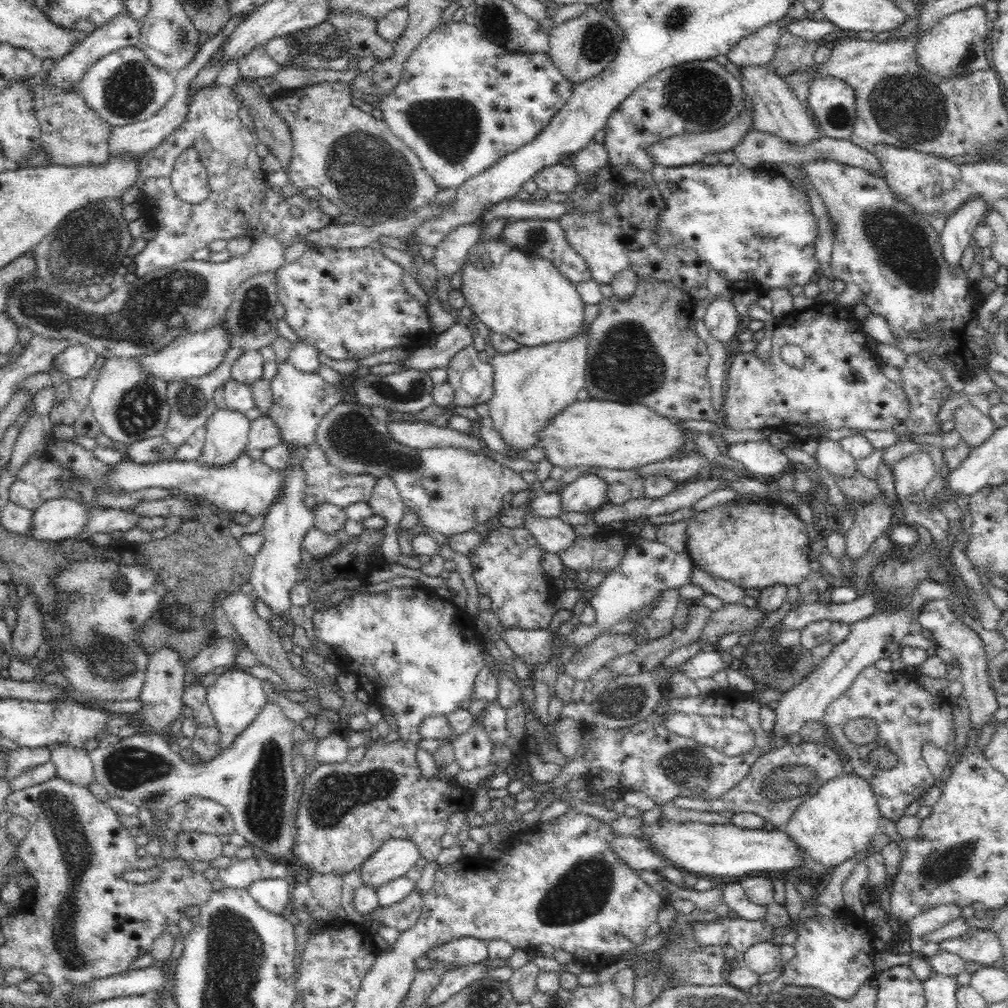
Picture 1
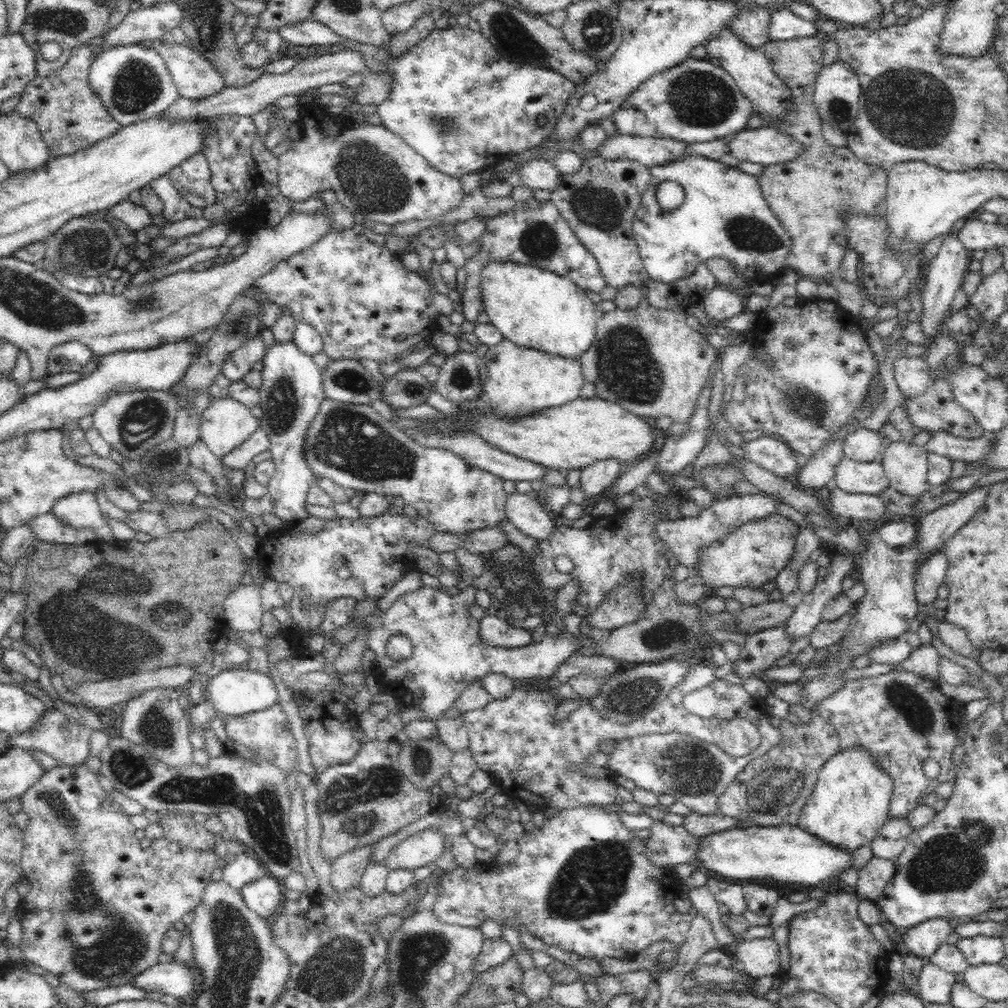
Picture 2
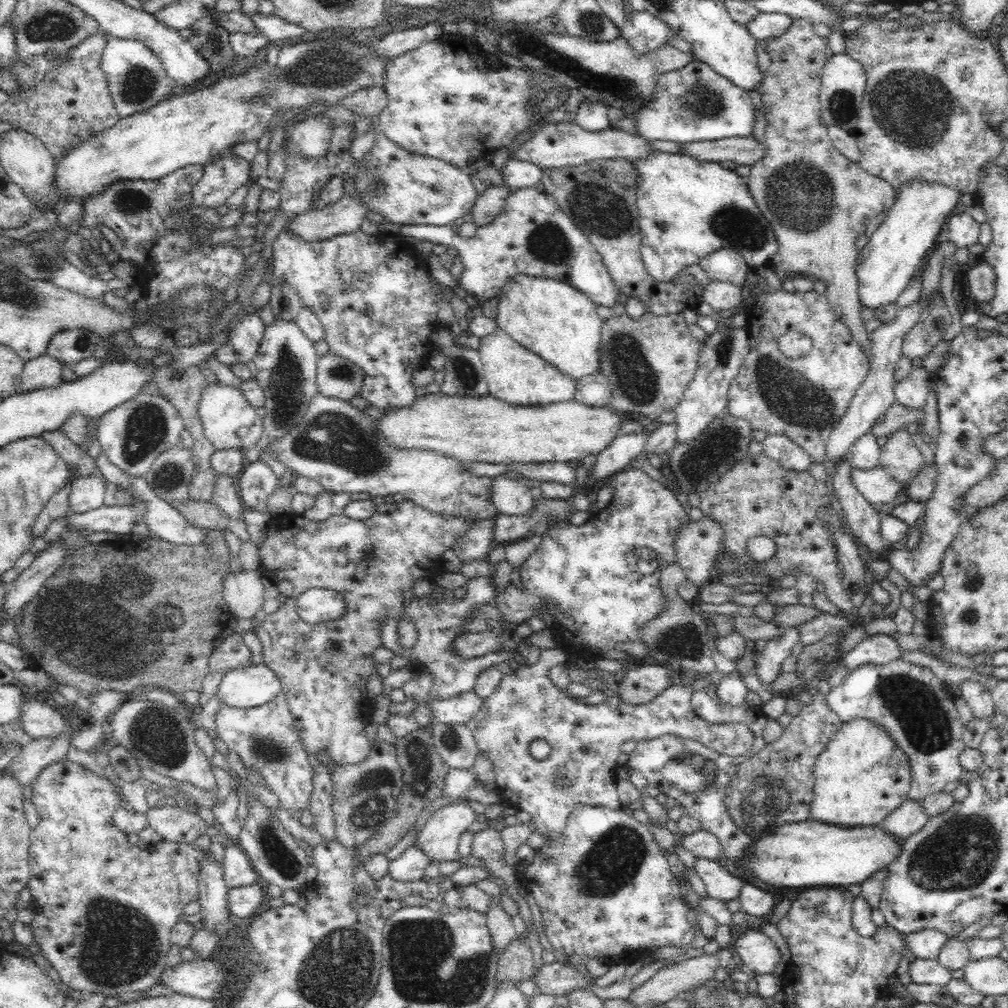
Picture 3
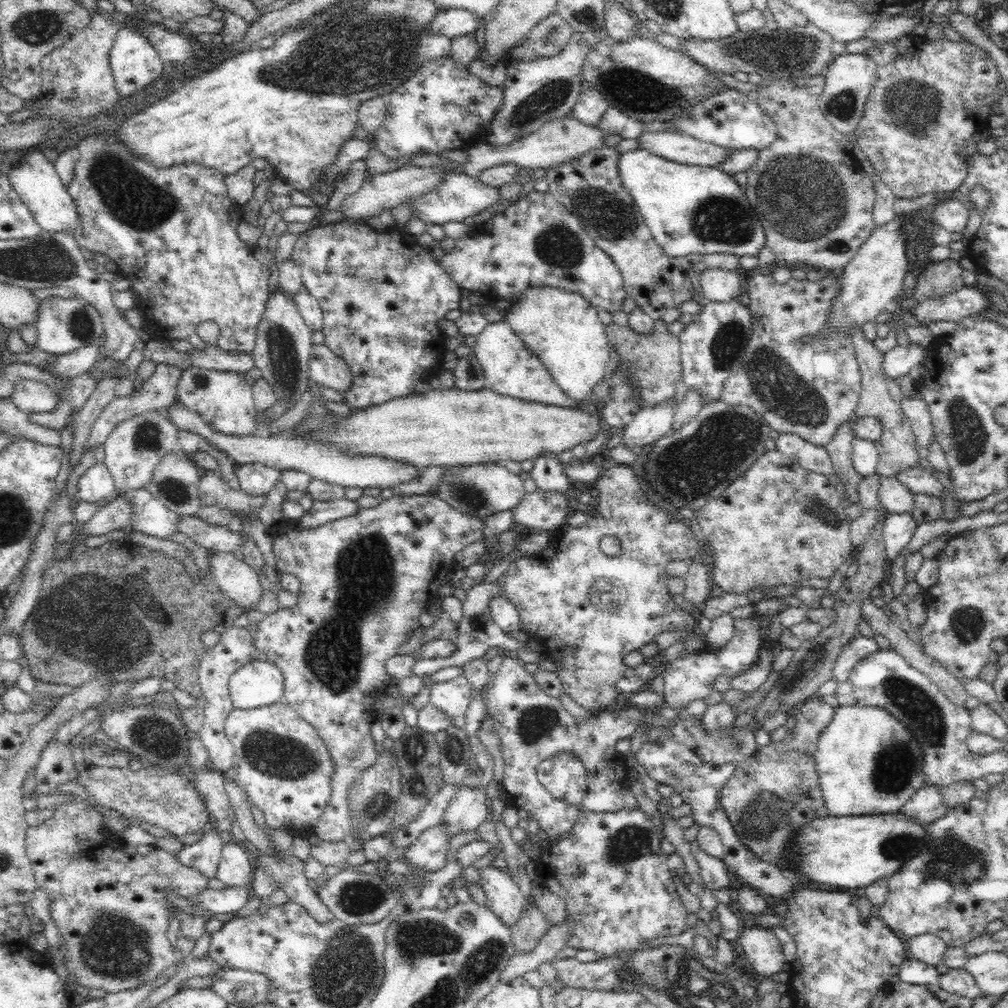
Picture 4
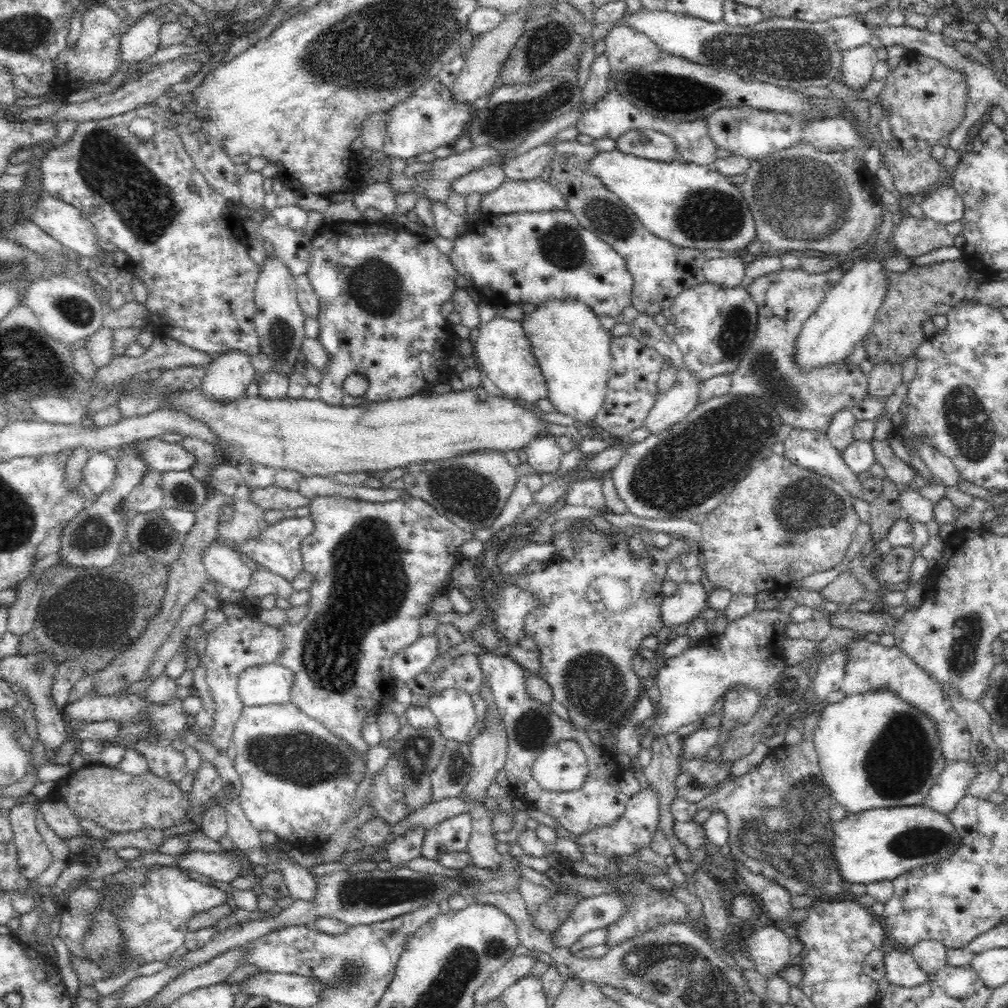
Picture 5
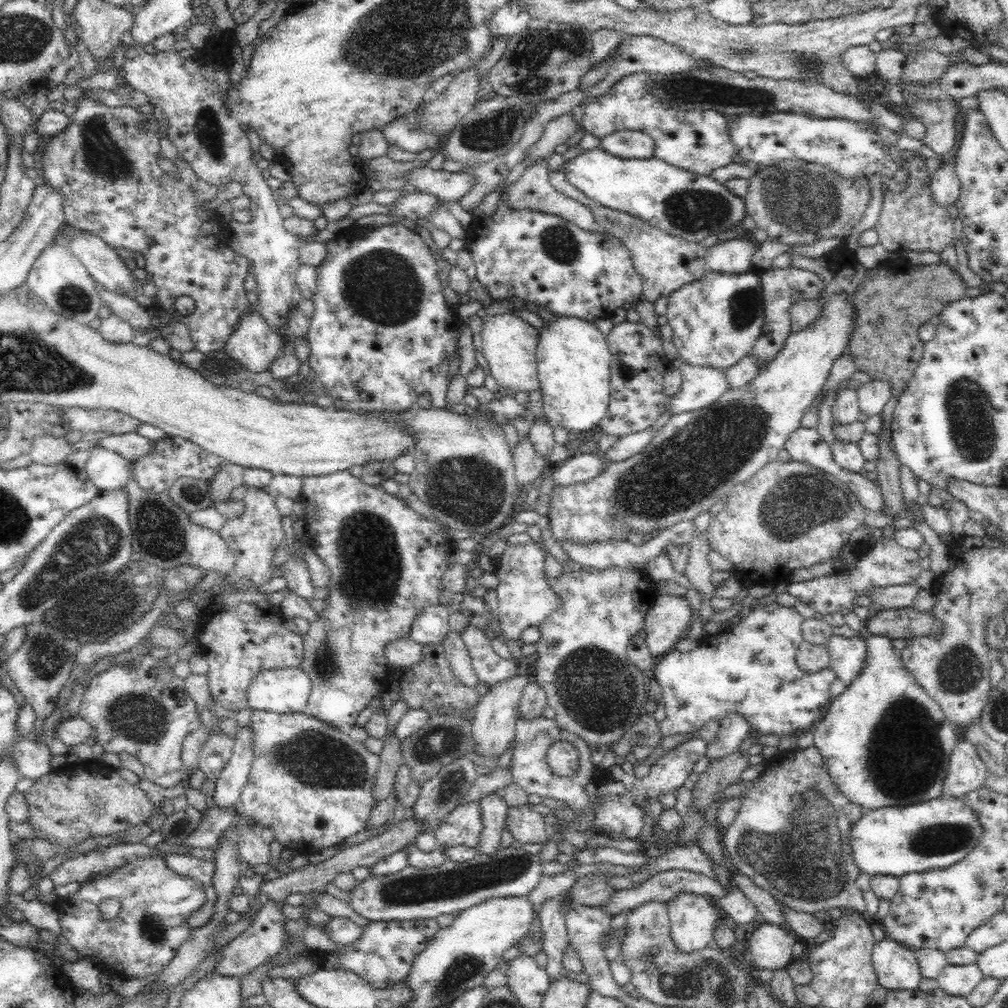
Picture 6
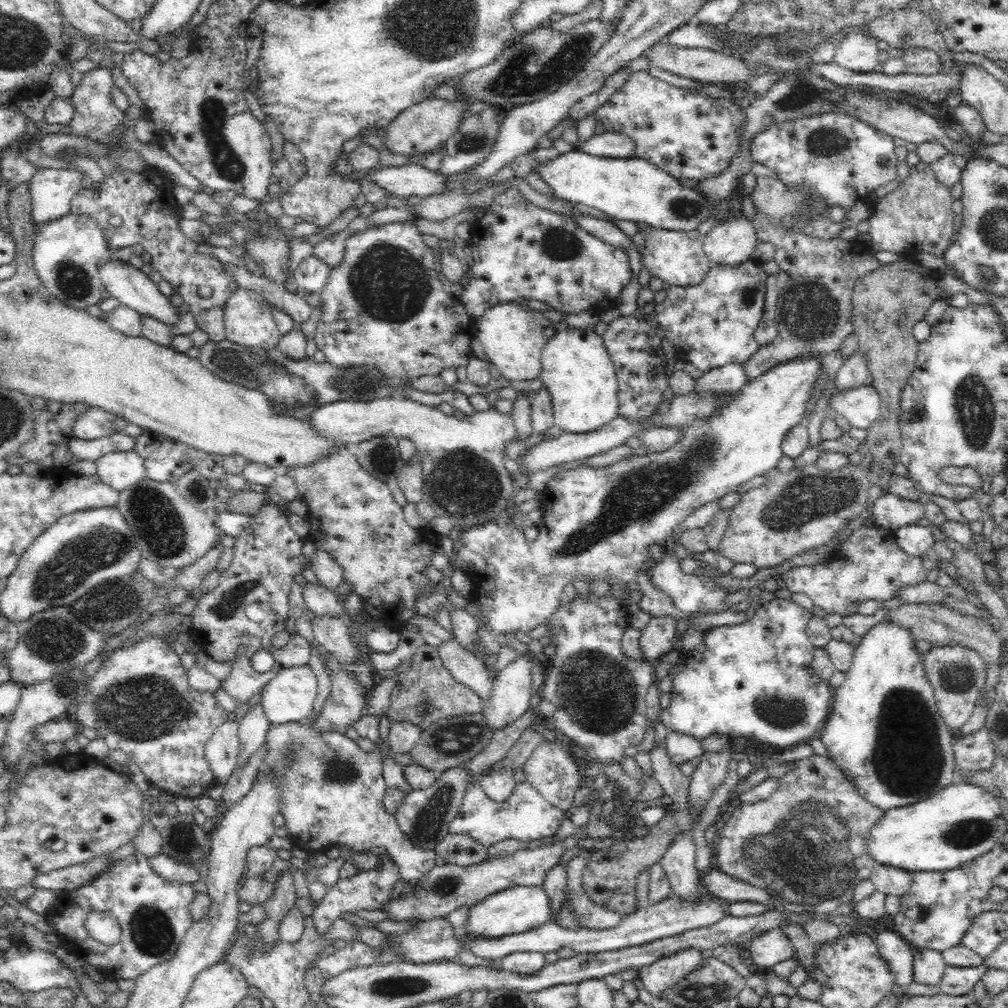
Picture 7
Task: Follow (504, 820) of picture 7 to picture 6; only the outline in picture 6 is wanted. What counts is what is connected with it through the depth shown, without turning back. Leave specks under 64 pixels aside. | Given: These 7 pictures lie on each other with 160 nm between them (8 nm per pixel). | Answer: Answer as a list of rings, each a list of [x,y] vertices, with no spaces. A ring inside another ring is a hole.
[[[462,801],[445,819],[434,834],[440,846],[478,847],[480,836],[484,832],[484,819],[479,802]],[[530,802],[508,807],[504,830],[520,843],[540,843],[550,839],[544,816],[531,809]]]

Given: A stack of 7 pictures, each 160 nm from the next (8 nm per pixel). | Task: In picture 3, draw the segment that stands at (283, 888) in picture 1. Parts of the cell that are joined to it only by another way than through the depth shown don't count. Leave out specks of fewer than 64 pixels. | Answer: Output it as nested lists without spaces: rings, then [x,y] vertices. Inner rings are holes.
[[[258,881],[248,886],[228,888],[228,911],[234,918],[245,921],[252,918],[262,909],[267,908],[267,894],[264,884]]]

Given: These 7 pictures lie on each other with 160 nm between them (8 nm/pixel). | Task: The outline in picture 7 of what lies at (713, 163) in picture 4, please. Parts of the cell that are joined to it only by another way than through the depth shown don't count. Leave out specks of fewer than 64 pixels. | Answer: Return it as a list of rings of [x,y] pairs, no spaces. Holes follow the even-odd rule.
[[[597,131],[587,140],[578,142],[575,148],[592,156],[630,158],[634,150],[634,141],[624,134]]]

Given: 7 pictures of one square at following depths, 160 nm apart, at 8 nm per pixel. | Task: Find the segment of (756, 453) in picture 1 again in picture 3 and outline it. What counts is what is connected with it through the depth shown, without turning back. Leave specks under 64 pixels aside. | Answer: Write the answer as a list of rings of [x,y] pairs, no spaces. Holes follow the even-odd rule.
[[[768,435],[762,441],[762,446],[766,456],[788,470],[808,471],[816,463],[806,450],[784,435]]]

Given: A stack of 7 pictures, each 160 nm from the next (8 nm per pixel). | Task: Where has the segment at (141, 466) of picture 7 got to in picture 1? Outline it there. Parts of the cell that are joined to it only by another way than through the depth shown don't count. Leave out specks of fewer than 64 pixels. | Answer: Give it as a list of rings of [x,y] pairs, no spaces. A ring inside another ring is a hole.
[[[50,499],[33,511],[31,537],[52,542],[74,539],[87,529],[92,510],[80,500]]]

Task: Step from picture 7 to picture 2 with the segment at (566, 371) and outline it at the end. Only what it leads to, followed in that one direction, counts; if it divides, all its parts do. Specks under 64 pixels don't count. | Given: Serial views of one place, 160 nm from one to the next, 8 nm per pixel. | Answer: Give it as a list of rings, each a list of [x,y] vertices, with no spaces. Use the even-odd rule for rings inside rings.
[[[490,262],[484,268],[482,276],[482,297],[484,310],[490,321],[501,333],[503,339],[514,342],[517,346],[540,350],[540,353],[562,356],[571,360],[581,360],[582,354],[588,352],[592,342],[596,340],[598,312],[595,304],[587,296],[587,292],[566,278],[540,270],[536,266],[525,266],[508,262],[497,264]]]

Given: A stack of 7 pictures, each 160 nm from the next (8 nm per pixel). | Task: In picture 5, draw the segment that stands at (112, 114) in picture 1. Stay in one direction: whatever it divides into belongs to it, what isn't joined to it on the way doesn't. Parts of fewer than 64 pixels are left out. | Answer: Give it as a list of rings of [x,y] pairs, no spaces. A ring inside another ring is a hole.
[[[155,11],[136,18],[128,31],[120,37],[119,59],[124,64],[140,64],[160,46],[160,22]]]

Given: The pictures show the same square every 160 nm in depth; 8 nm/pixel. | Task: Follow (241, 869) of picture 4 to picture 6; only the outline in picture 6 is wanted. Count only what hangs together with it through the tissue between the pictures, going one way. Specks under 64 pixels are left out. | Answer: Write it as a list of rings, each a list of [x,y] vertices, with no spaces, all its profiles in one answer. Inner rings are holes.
[[[166,854],[163,856],[164,862],[170,870],[180,876],[190,877],[203,886],[210,886],[214,865],[211,860],[203,860],[182,854]]]

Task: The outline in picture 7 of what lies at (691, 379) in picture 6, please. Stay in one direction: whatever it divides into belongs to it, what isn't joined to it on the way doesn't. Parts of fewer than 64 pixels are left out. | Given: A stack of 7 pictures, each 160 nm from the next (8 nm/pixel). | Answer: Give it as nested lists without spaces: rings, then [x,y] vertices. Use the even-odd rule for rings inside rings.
[[[731,363],[704,373],[695,380],[695,392],[698,394],[718,394],[718,392],[737,392],[750,378],[747,377],[742,363]]]

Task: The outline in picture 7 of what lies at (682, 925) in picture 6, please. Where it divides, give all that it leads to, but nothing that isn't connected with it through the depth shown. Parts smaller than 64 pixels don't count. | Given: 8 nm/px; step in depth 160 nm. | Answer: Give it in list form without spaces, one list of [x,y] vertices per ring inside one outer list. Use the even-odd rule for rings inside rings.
[[[683,831],[674,838],[659,860],[668,875],[673,894],[688,902],[701,895],[703,891],[701,873],[694,865],[696,849],[690,831]],[[698,949],[679,950],[644,966],[637,971],[637,974],[650,995],[669,1002],[667,998],[663,998],[663,992],[671,986],[684,982],[684,978],[700,966],[702,961],[700,954],[701,951]]]

